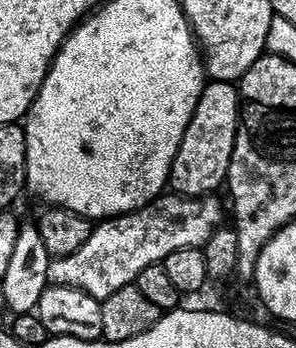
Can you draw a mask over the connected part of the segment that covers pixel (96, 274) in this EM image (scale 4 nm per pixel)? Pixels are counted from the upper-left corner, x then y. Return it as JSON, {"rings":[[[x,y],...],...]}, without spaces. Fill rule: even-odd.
{"rings":[[[160,193],[151,202],[135,211],[127,211],[123,215],[108,217],[96,222],[89,233],[89,241],[85,241],[85,245],[81,245],[81,249],[74,250],[67,257],[51,259],[48,262],[48,284],[56,283],[62,287],[81,289],[95,299],[102,301],[111,293],[117,292],[117,289],[121,289],[122,286],[134,284],[137,273],[141,273],[141,269],[145,269],[145,265],[162,263],[165,257],[169,257],[169,253],[173,253],[173,249],[202,247],[205,241],[209,241],[215,228],[220,226],[225,219],[225,207],[224,204],[223,207],[219,204],[219,197],[215,193],[194,197]]]}

